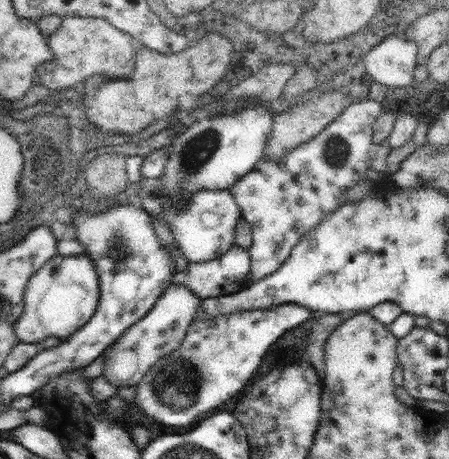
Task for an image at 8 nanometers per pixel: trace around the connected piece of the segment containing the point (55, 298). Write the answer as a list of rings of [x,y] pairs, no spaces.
[[[56,255],[46,261],[26,285],[24,315],[16,321],[16,339],[20,343],[40,345],[46,337],[68,339],[96,313],[100,299],[100,283],[96,265],[88,257]]]

